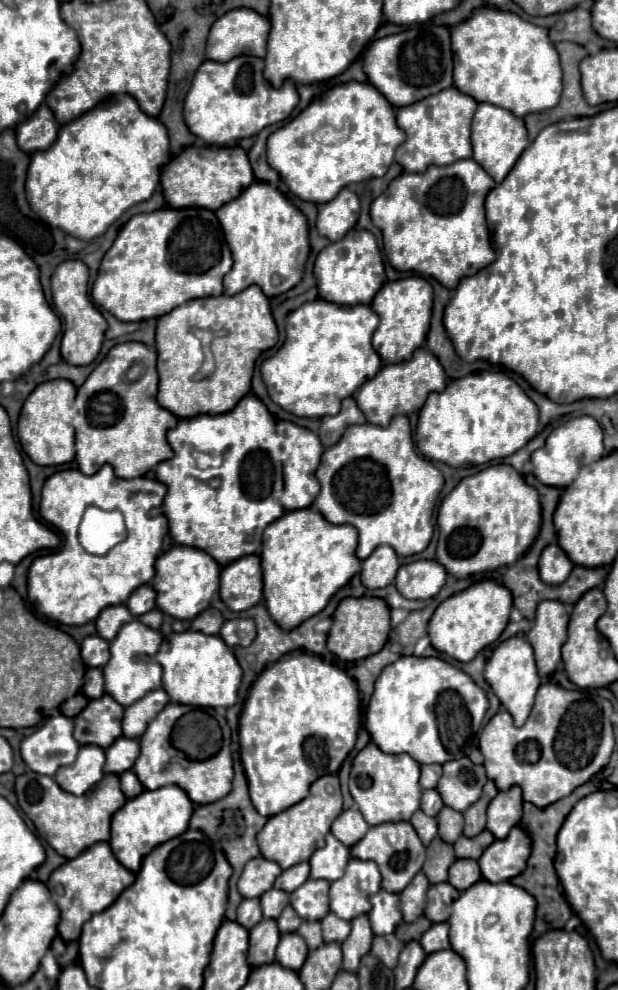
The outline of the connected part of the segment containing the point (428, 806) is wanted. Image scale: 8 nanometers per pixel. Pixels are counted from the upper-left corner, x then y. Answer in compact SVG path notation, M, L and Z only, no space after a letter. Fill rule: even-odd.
M423 790L421 810L423 810L427 816L437 816L441 808L443 808L443 800L441 800L439 792L437 792L437 790Z

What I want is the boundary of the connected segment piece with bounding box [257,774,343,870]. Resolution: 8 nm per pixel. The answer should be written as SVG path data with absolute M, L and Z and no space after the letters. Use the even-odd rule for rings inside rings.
M329 774L321 776L315 780L309 788L309 796L297 802L293 808L287 808L285 812L279 812L277 816L271 816L269 822L263 826L263 830L257 834L257 844L261 848L261 854L267 860L277 862L283 870L299 864L301 860L309 860L309 856L325 844L325 834L329 832L333 820L341 814L343 810L343 800L341 800L341 788L339 788L339 778Z

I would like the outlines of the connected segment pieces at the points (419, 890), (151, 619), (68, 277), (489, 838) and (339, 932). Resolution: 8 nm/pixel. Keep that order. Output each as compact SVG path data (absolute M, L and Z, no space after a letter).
M419 872L411 880L411 884L399 894L401 896L401 912L403 912L405 922L415 922L423 914L427 890L429 890L429 880L423 872Z
M153 608L153 610L149 610L149 612L141 614L141 616L137 616L137 620L141 620L143 624L147 624L149 628L155 628L155 630L159 630L159 626L161 626L161 620L163 620L163 612L161 612L161 610L157 610L157 608Z
M81 260L61 262L51 276L53 304L65 322L65 330L63 330L63 338L61 338L61 356L65 362L69 362L73 366L87 366L97 358L101 344L103 344L105 330L107 330L105 318L89 300L87 280L89 280L89 272Z
M483 830L481 834L473 836L473 838L467 838L467 836L459 836L457 842L453 844L455 846L455 854L457 858L473 858L477 860L481 856L481 852L495 840L495 836L489 832L489 830Z
M329 912L323 920L321 920L321 928L323 928L323 940L325 942L343 942L345 936L349 936L349 928L351 924L343 918L339 918L337 914Z

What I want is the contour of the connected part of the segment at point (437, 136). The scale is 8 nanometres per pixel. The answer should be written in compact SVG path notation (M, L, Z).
M455 86L445 88L417 104L409 104L397 110L397 124L407 134L407 140L397 148L395 160L403 166L405 172L425 172L429 164L445 166L457 160L471 156L471 118L477 108L477 102L459 92Z

